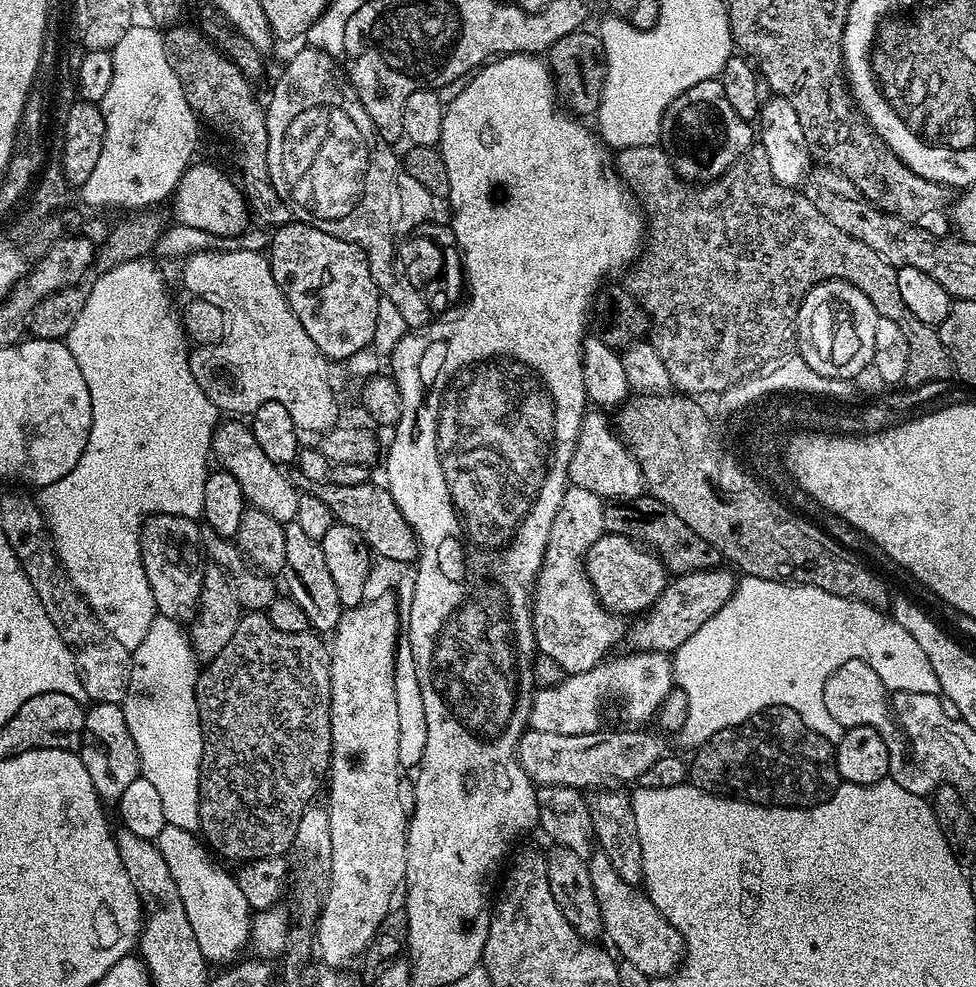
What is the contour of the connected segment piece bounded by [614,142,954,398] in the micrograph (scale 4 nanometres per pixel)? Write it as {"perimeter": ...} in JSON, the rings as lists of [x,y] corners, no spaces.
{"perimeter":[[[753,143],[752,147],[747,148],[742,154],[742,158],[738,158],[738,162],[734,162],[734,166],[727,168],[717,180],[709,180],[707,183],[681,180],[670,162],[668,153],[664,151],[663,147],[654,144],[619,149],[614,156],[614,167],[621,180],[636,197],[646,221],[646,243],[640,259],[627,273],[629,276],[626,287],[640,301],[644,313],[648,316],[651,336],[653,335],[650,336],[650,343],[662,358],[662,362],[666,366],[666,374],[670,374],[672,388],[677,393],[687,394],[693,398],[705,398],[704,396],[710,395],[711,392],[722,394],[726,389],[740,383],[741,380],[746,380],[750,376],[755,376],[779,364],[782,360],[787,360],[789,356],[793,355],[796,348],[796,319],[800,303],[804,301],[804,296],[809,290],[815,284],[821,284],[823,280],[845,280],[847,284],[852,284],[858,290],[862,290],[862,294],[866,294],[866,298],[870,298],[877,316],[890,318],[890,322],[895,322],[906,333],[906,343],[910,345],[910,359],[906,366],[906,378],[904,379],[907,387],[917,388],[930,382],[939,380],[948,382],[951,381],[950,378],[953,379],[952,359],[946,346],[942,346],[939,331],[933,325],[918,322],[918,318],[914,318],[914,314],[910,314],[906,302],[902,302],[902,293],[898,290],[898,274],[892,264],[886,262],[886,258],[874,254],[874,250],[870,250],[870,246],[866,246],[866,242],[858,242],[858,238],[850,238],[850,234],[838,230],[838,226],[834,226],[834,222],[830,222],[830,218],[825,218],[818,210],[818,206],[814,206],[814,202],[810,202],[803,191],[796,188],[785,188],[783,184],[779,184],[770,174],[770,158],[766,158],[766,150],[760,143]]]}

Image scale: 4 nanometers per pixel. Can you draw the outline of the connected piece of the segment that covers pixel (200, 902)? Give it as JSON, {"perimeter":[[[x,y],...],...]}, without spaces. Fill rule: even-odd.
{"perimeter":[[[169,823],[163,827],[154,836],[154,843],[162,858],[166,858],[166,866],[170,866],[170,878],[174,878],[174,886],[178,886],[178,898],[182,898],[182,906],[186,906],[186,918],[190,918],[204,959],[213,965],[220,964],[216,966],[231,965],[237,959],[235,956],[249,947],[252,938],[254,912],[248,907],[246,894],[242,894],[235,875],[223,868],[225,865],[205,847],[196,832],[187,832]]]}

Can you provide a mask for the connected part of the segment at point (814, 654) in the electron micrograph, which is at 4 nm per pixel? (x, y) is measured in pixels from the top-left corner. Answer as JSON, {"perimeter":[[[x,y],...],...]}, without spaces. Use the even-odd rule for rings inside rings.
{"perimeter":[[[741,575],[730,602],[726,602],[726,606],[722,606],[722,610],[718,610],[718,614],[714,614],[714,618],[710,618],[710,622],[706,622],[698,630],[694,630],[694,634],[690,634],[690,638],[686,638],[686,642],[682,642],[682,646],[676,649],[672,656],[672,669],[676,675],[676,684],[679,691],[681,688],[682,691],[688,692],[688,713],[685,714],[684,725],[680,728],[681,746],[688,748],[687,750],[695,750],[700,745],[705,744],[714,734],[718,734],[718,730],[733,728],[742,722],[746,722],[754,714],[761,712],[763,708],[777,708],[778,706],[786,706],[790,710],[794,710],[803,720],[807,720],[817,732],[820,732],[822,738],[826,738],[834,746],[839,744],[842,729],[838,722],[834,722],[830,710],[826,710],[824,687],[829,674],[834,670],[838,670],[847,660],[861,660],[869,664],[878,675],[883,676],[884,685],[891,692],[921,692],[931,696],[935,696],[940,692],[938,674],[934,674],[934,666],[930,666],[930,658],[926,658],[922,646],[918,646],[918,642],[914,642],[914,637],[908,631],[902,630],[902,626],[898,626],[898,622],[881,609],[850,598],[838,598],[838,594],[826,594],[826,590],[818,590],[809,584],[784,584],[766,578]]]}

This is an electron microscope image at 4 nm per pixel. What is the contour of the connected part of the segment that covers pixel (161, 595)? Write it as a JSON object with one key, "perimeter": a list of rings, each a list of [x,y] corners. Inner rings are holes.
{"perimeter":[[[153,515],[145,519],[140,532],[140,557],[146,580],[154,596],[156,611],[159,615],[181,622],[195,617],[199,605],[201,586],[204,582],[204,555],[200,544],[200,526],[197,521],[182,518],[178,515]]]}

